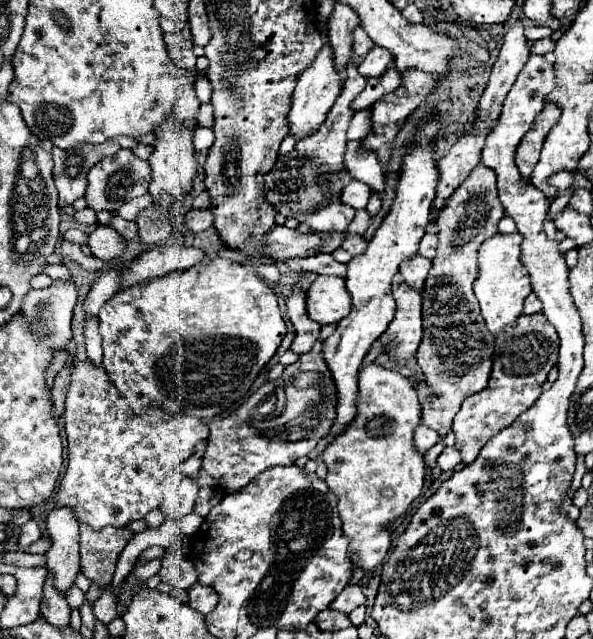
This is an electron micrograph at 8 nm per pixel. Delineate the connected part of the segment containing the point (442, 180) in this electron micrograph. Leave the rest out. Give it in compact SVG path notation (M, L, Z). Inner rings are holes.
M466 125L466 131L458 137L454 147L446 157L442 157L438 165L438 185L436 185L436 197L432 211L442 211L446 207L446 201L458 185L470 175L470 171L480 163L480 151L484 147L484 135L476 135L472 131L472 125Z

